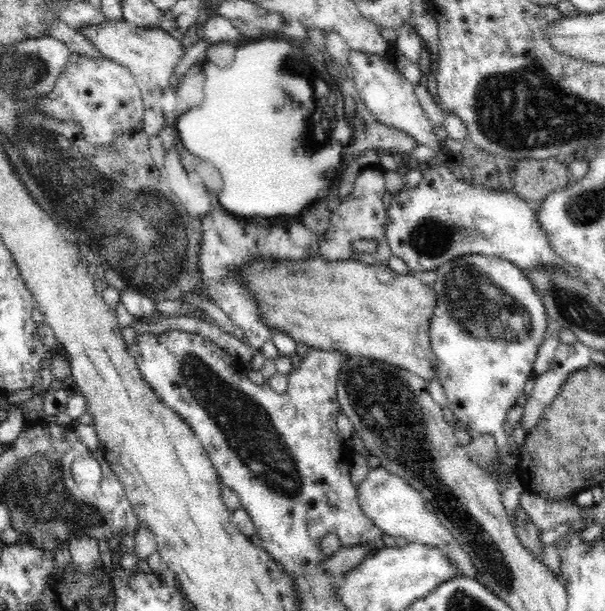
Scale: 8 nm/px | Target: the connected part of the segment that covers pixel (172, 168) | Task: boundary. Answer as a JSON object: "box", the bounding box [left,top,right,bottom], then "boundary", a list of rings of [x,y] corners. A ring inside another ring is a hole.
{"box":[164,146,211,217],"boundary":[[[175,146],[165,151],[164,177],[190,216],[203,217],[211,211],[209,192],[196,176],[182,167]]]}

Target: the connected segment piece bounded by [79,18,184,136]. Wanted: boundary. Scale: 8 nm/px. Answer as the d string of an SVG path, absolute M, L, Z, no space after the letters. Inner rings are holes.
M108 19L99 25L87 24L79 30L104 57L125 66L134 76L139 89L145 111L143 114L142 129L146 134L154 136L165 126L165 117L160 108L160 94L164 88L170 86L170 78L174 75L174 67L182 56L184 48L177 37L170 35L160 27L139 27L127 20Z

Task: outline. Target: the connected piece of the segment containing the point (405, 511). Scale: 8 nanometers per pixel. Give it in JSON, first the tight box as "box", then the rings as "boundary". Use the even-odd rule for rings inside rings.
{"box":[357,467,482,582],"boundary":[[[376,467],[370,470],[357,487],[358,504],[366,518],[374,522],[374,526],[380,528],[388,536],[405,538],[407,543],[428,544],[437,548],[440,552],[444,552],[446,557],[450,557],[450,561],[454,562],[454,565],[458,565],[462,577],[470,577],[482,582],[482,575],[478,575],[471,557],[462,549],[462,545],[454,538],[452,532],[448,531],[446,526],[440,522],[438,516],[426,509],[423,496],[402,477],[388,472],[382,467]]]}

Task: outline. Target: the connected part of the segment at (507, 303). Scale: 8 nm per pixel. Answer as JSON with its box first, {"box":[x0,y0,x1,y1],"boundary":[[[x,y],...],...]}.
{"box":[431,255,549,473],"boundary":[[[462,255],[445,262],[437,270],[437,280],[432,286],[438,303],[431,318],[431,348],[437,360],[436,376],[447,397],[447,408],[456,419],[468,426],[471,433],[488,433],[495,436],[498,453],[505,465],[518,473],[519,457],[511,454],[507,433],[503,429],[506,414],[517,404],[529,375],[533,375],[538,348],[545,340],[549,318],[542,296],[521,268],[510,261],[491,256]]]}

